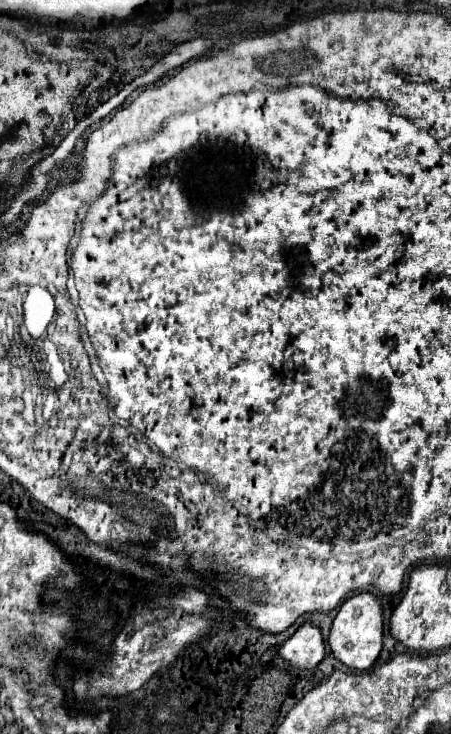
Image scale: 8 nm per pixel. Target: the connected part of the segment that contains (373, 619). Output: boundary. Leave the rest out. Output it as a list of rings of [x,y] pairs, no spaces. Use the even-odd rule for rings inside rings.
[[[370,592],[354,594],[340,606],[340,612],[332,622],[332,630],[328,636],[328,644],[334,656],[356,670],[368,670],[376,662],[382,650],[382,640],[384,640],[384,608],[380,596],[374,596]]]

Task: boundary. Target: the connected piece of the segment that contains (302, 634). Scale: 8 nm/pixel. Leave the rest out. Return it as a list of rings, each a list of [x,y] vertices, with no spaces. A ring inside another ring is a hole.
[[[304,622],[280,648],[280,656],[296,668],[314,668],[324,658],[324,640],[318,626]]]

